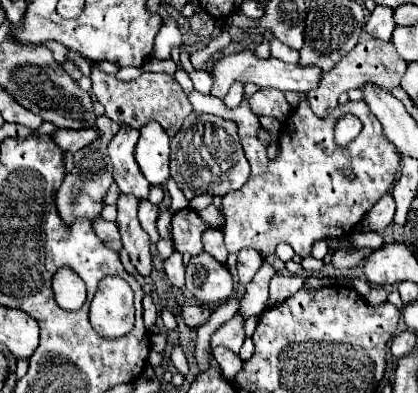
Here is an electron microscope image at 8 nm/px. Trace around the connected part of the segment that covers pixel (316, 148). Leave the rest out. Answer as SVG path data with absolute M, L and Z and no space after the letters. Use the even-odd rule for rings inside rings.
M302 97L300 105L296 107L286 119L282 133L280 133L280 155L270 161L268 171L258 177L250 177L246 185L238 191L232 191L222 197L222 209L226 215L224 225L224 241L230 253L238 253L240 249L256 249L262 255L274 253L278 243L288 243L300 257L308 257L310 249L320 239L332 237L346 237L352 229L360 223L360 219L374 207L374 203L390 191L396 171L398 171L398 151L384 139L384 131L376 117L368 109L364 101L348 101L346 105L338 105L328 117L320 119L314 115L306 97ZM352 113L362 121L360 135L350 141L346 147L338 147L334 143L334 121L344 115Z

